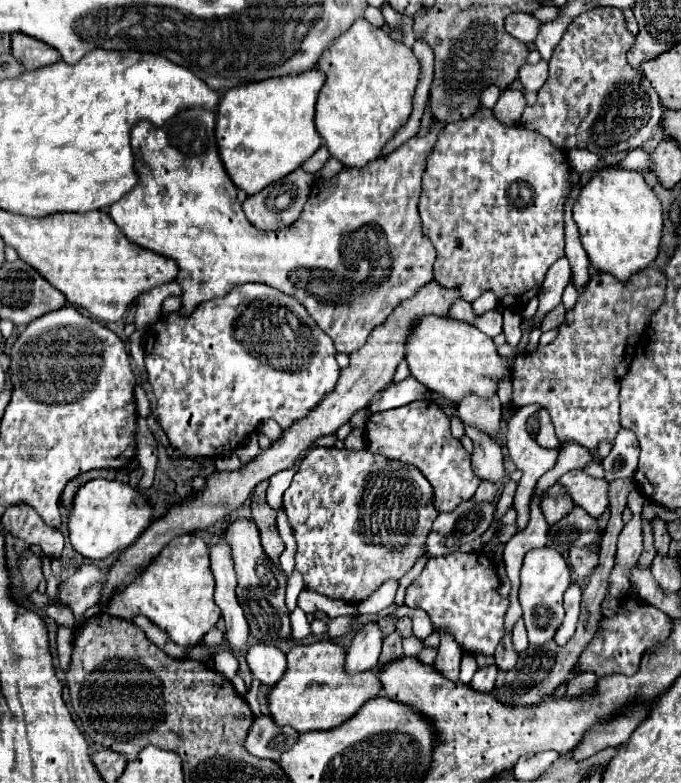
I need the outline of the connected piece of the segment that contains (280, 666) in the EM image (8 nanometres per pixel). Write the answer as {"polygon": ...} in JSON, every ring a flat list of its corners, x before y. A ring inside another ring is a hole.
{"polygon":[[272,645,250,647,246,659,248,659,248,665,250,665,254,677,268,687,274,687,288,669,286,655]]}

